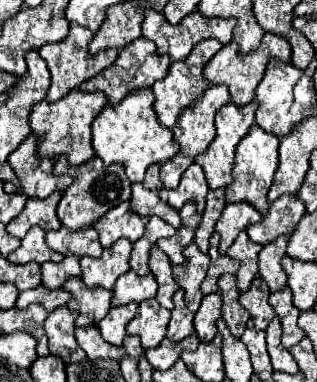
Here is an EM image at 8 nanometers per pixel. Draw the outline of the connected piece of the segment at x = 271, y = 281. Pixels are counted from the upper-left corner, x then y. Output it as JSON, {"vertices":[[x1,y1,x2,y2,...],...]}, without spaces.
{"vertices":[[282,235,276,241,268,243,262,247,262,251,258,253,258,271,260,277,266,281,268,289,280,291,286,285,286,271,282,267,282,257,286,255,286,243,288,243,290,235]]}

